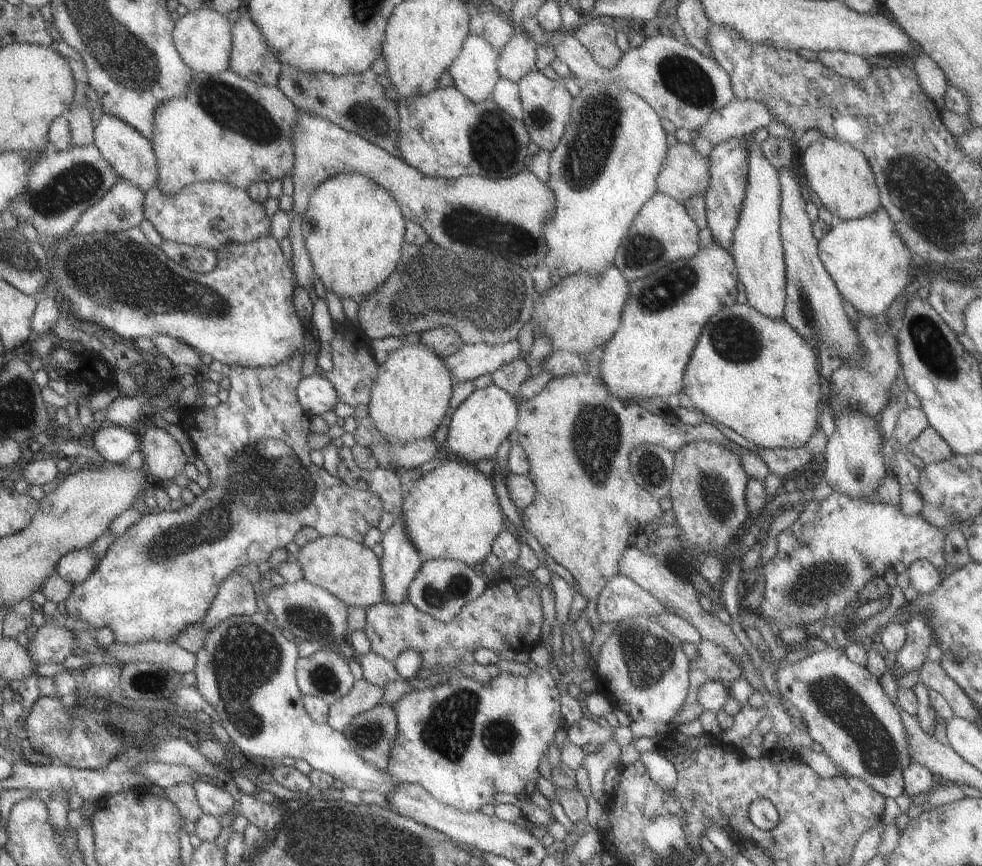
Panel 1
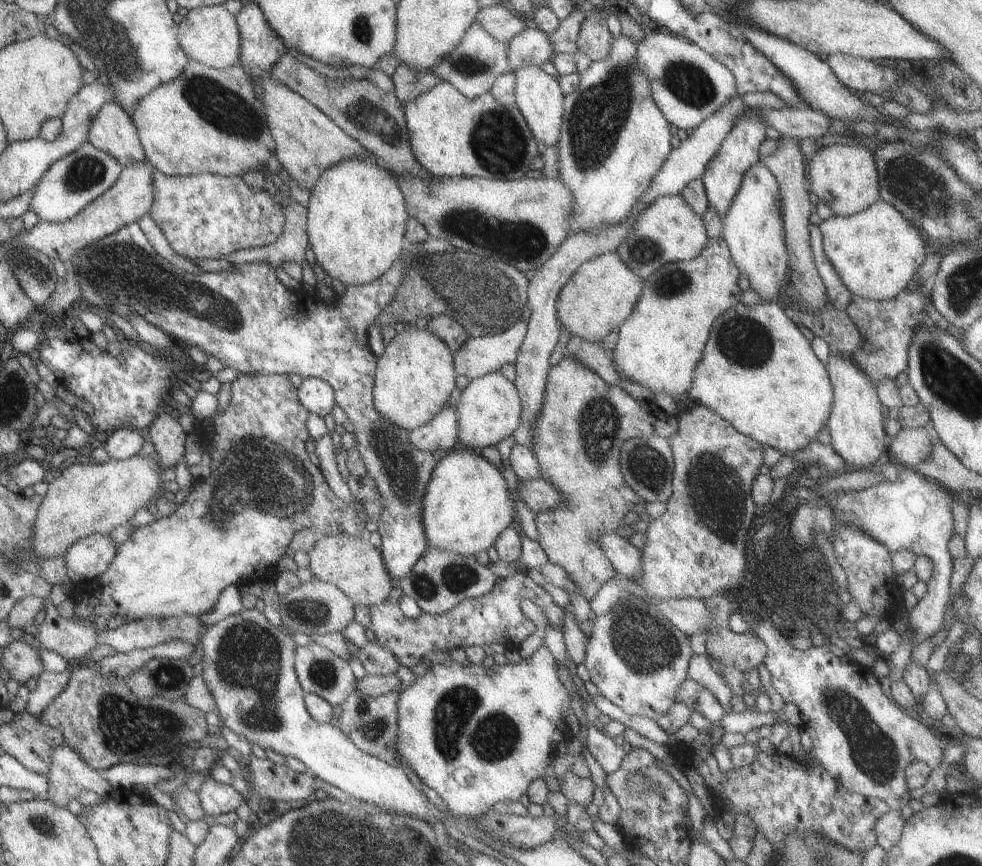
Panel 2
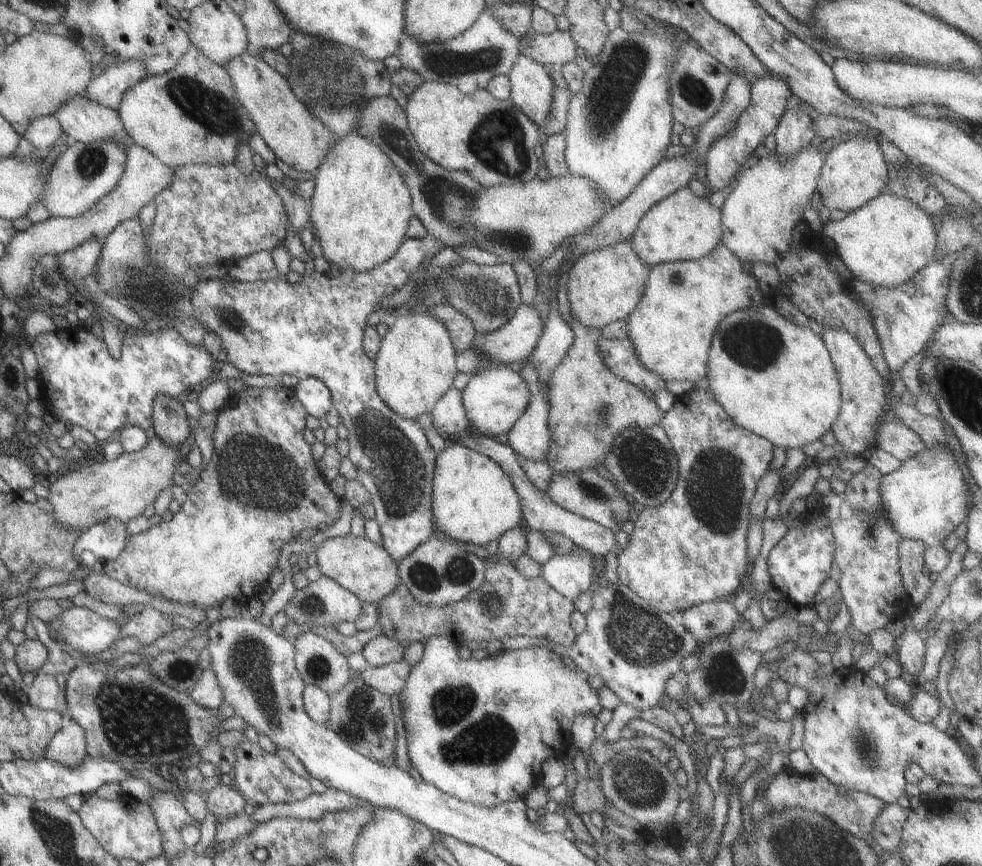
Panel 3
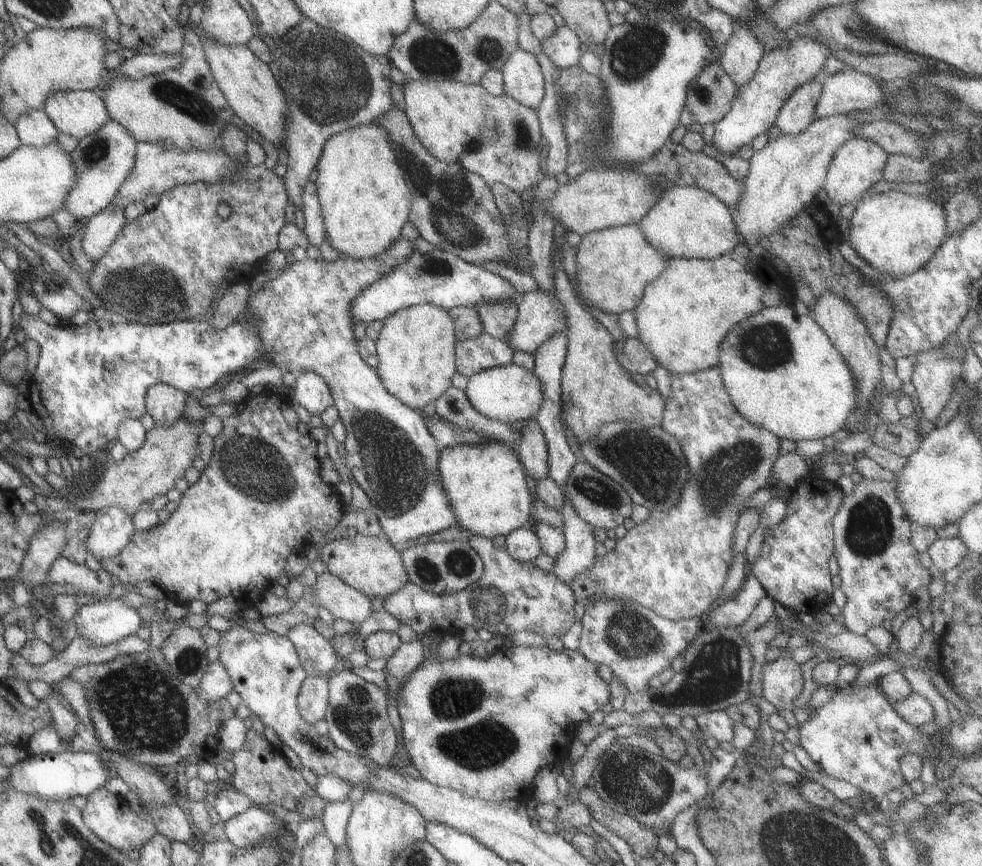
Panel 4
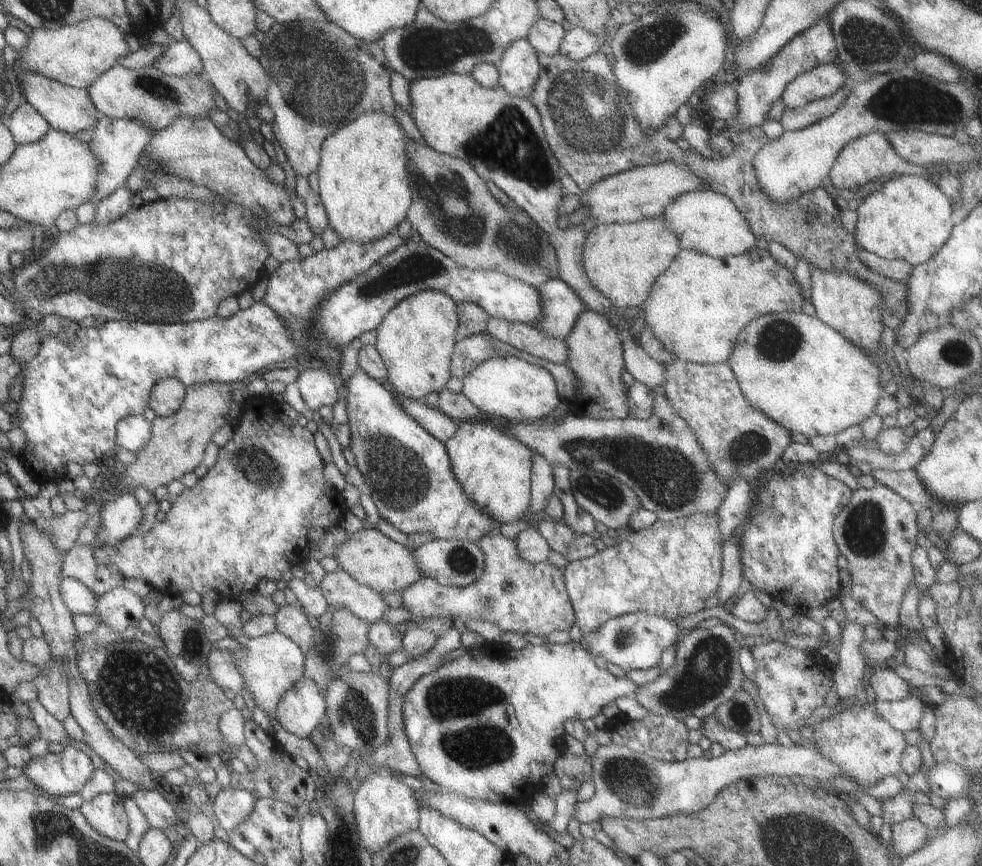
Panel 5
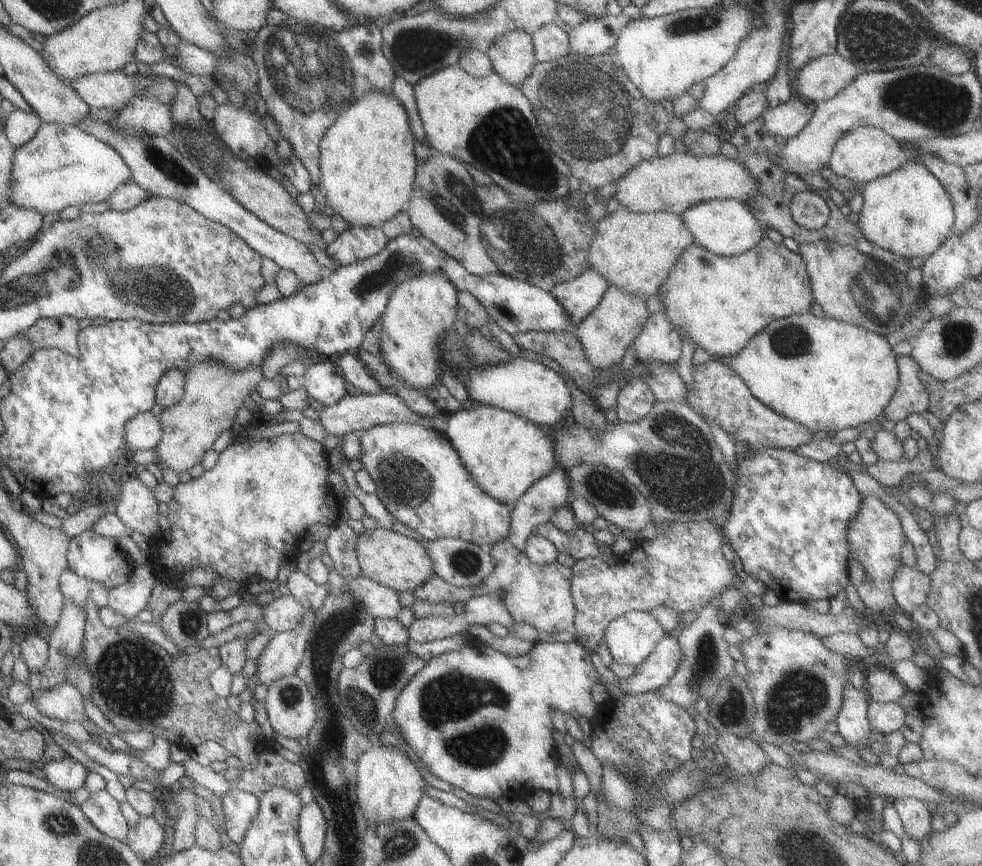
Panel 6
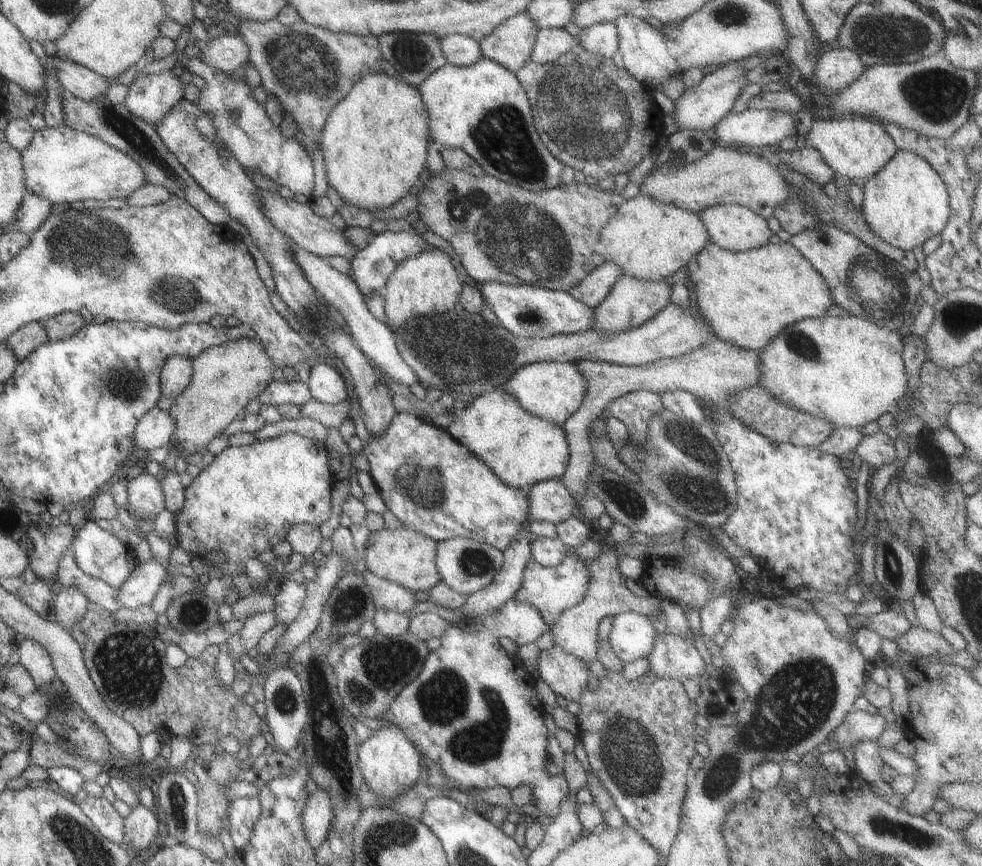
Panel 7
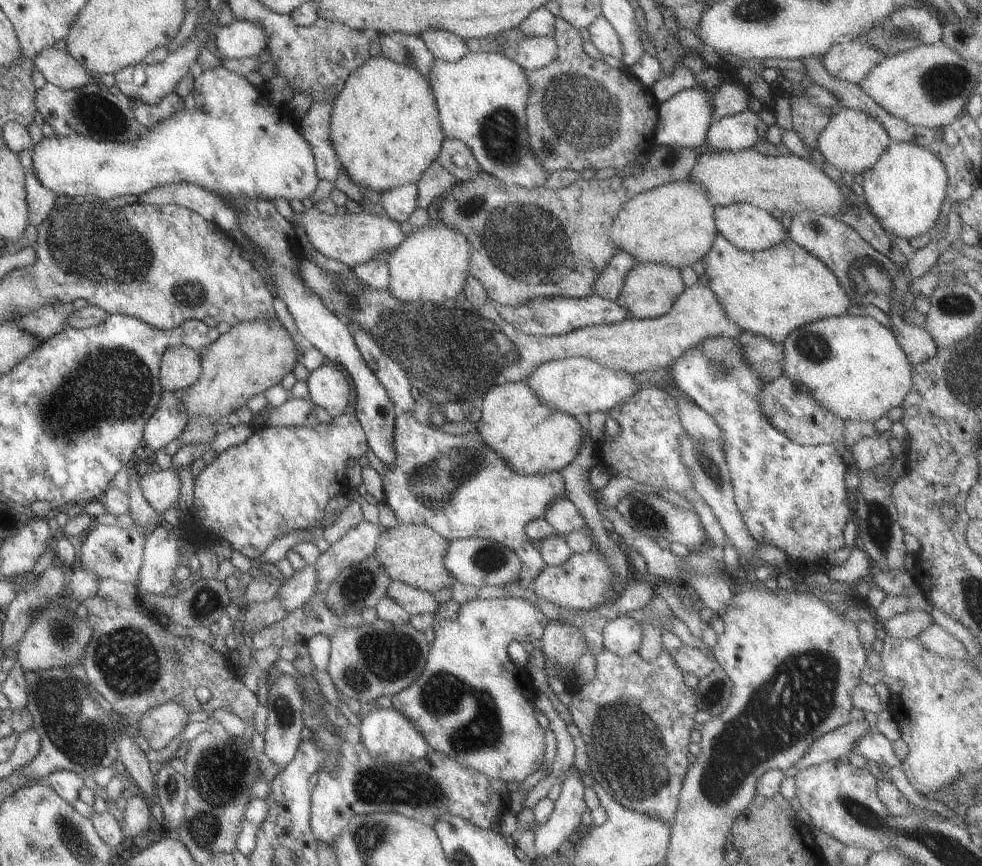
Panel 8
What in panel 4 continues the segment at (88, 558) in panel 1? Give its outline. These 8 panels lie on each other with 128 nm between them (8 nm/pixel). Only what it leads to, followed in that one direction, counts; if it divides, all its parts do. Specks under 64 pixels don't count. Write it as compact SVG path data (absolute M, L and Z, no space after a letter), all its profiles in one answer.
M119 506L99 508L85 538L85 552L91 554L95 561L99 558L115 556L127 544L134 533L131 516Z

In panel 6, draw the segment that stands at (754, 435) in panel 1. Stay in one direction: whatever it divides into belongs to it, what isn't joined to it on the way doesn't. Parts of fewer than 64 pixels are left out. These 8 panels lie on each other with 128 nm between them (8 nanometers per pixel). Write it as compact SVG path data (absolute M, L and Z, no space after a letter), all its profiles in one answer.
M809 311L803 314L795 314L791 316L785 316L783 318L777 318L767 324L763 330L759 330L739 352L731 354L731 356L723 357L723 364L726 364L741 380L743 384L747 386L749 394L759 400L761 404L765 404L767 408L777 412L782 417L798 422L801 426L805 426L809 432L818 431L837 431L842 428L853 428L863 424L863 422L869 422L869 420L879 419L882 416L882 410L885 404L891 400L893 392L895 392L895 386L897 386L897 366L896 356L891 353L891 347L889 342L885 340L885 336L877 336L865 328L859 328L859 326L853 326L853 324L847 324L847 322L839 322L839 320L833 320L827 318L827 316L814 316Z

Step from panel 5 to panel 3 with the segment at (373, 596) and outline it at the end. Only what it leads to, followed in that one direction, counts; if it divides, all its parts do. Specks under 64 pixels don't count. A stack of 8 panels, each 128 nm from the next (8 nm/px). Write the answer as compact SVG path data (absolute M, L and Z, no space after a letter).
M324 575L319 576L317 580L308 582L301 589L295 589L291 600L282 609L287 620L297 623L312 623L315 625L330 625L337 622L351 622L356 620L359 612L362 610L362 601L356 598L351 592L338 586L331 578Z

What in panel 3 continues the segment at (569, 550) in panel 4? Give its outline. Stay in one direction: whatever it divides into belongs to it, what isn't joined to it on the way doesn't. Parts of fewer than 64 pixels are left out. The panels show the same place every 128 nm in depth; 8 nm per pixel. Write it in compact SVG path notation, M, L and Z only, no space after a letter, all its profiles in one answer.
M574 546L565 555L553 555L541 565L540 576L564 598L575 601L592 584L594 558L582 547Z

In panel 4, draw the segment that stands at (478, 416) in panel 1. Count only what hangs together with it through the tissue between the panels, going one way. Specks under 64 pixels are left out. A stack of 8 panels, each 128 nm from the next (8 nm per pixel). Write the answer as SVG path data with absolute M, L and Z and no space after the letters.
M511 362L476 372L467 379L464 393L475 412L489 420L512 425L534 418L543 396L541 384L533 371Z

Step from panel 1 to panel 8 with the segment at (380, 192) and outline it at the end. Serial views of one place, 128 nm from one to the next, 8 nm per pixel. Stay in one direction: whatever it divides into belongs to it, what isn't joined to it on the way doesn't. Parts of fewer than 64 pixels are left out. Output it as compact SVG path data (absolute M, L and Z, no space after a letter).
M383 55L375 58L370 56L351 72L334 98L329 116L328 139L337 167L342 168L359 189L380 193L393 186L416 184L423 171L435 160L444 139L426 76L411 66L397 64Z

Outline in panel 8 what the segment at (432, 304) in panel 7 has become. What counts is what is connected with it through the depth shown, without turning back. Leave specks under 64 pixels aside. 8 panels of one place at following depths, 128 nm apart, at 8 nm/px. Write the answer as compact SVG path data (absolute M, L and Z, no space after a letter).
M441 222L413 229L409 236L401 239L402 241L391 249L386 262L389 272L387 292L399 302L439 304L443 300L453 300L462 291L468 277L470 242Z

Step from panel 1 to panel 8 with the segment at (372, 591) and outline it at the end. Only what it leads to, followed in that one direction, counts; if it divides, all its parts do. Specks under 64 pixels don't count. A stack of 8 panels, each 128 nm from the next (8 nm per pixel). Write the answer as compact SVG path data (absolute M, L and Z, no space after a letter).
M397 523L396 526L383 530L371 554L387 578L433 593L453 582L453 576L443 568L443 556L447 550L448 540L435 534L425 525Z

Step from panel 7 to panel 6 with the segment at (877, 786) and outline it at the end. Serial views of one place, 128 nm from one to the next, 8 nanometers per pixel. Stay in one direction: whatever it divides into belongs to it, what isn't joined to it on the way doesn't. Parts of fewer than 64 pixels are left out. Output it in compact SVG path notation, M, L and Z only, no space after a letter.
M847 684L841 694L841 706L835 717L837 733L851 746L867 746L871 730L867 720L867 707L864 692Z

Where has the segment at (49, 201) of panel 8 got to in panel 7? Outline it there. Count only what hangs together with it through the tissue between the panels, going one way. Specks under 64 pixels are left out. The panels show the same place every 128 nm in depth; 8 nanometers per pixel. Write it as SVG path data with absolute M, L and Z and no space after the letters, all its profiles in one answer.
M26 192L21 202L19 202L17 210L15 210L15 216L8 225L9 228L31 234L49 216L51 205L45 202L43 198Z

